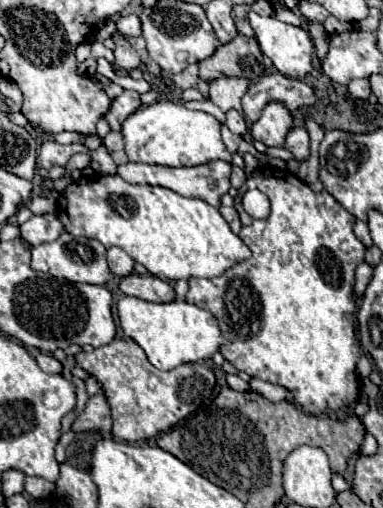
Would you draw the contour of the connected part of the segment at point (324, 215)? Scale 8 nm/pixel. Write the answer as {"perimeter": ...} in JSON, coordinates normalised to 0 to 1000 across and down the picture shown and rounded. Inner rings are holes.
{"perimeter":[[[713,329],[645,352],[614,388],[614,411],[624,415],[634,439],[624,467],[661,502],[587,533],[577,545],[493,549],[488,593],[551,612],[567,624],[572,648],[598,671],[593,679],[572,683],[572,691],[624,730],[640,730],[650,742],[676,742],[744,762],[765,778],[770,793],[781,793],[786,805],[812,817],[859,817],[901,805],[943,778],[927,726],[943,703],[943,683],[922,640],[922,557],[927,526],[953,502],[953,482],[922,459],[927,427],[854,376],[817,380],[802,360],[775,352],[765,341],[723,337]],[[661,368],[708,392],[708,423],[697,431],[650,427],[629,404],[629,384]]]}

